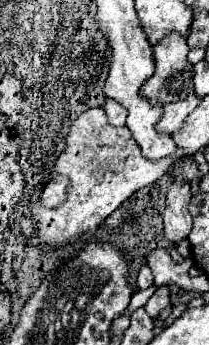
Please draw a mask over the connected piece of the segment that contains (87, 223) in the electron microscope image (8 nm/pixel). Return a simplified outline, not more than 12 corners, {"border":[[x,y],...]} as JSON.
{"border":[[102,107],[72,125],[54,175],[68,177],[52,247],[92,237],[132,193],[158,181],[150,161]]}

